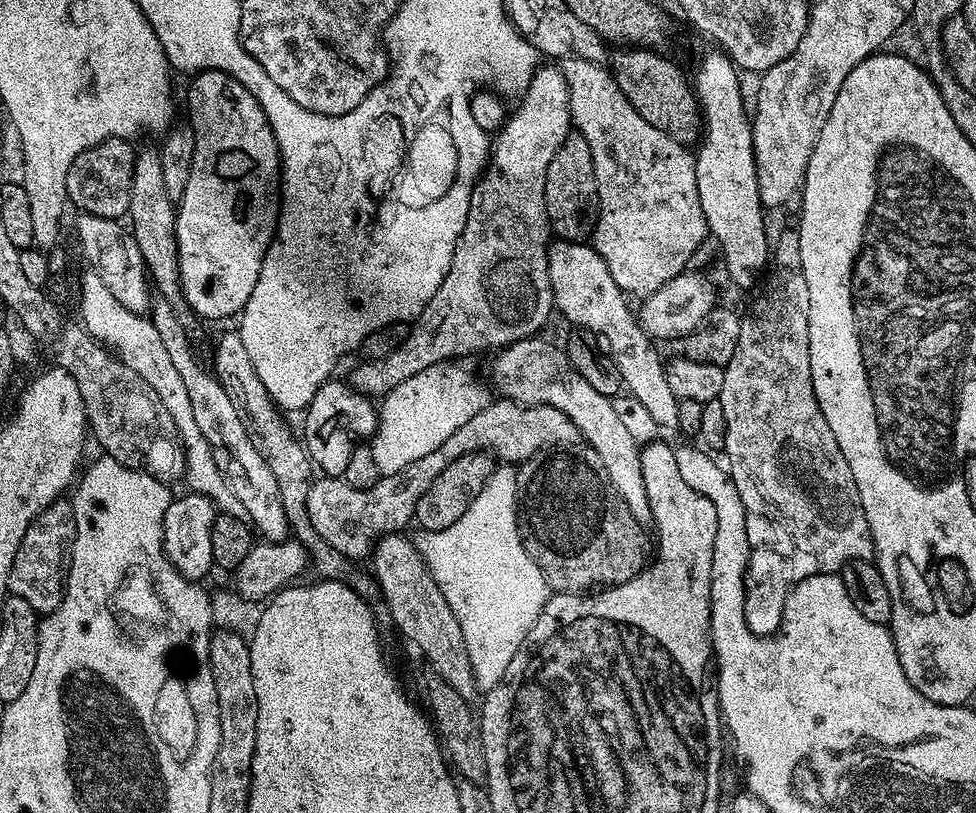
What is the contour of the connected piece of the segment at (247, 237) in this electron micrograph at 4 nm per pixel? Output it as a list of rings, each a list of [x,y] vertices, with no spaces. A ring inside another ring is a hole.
[[[205,70],[195,73],[192,89],[188,92],[188,116],[194,130],[194,162],[190,166],[190,178],[186,178],[186,190],[182,190],[182,198],[175,205],[176,210],[176,249],[178,250],[178,262],[180,263],[180,293],[184,295],[189,309],[201,321],[224,320],[227,316],[239,317],[244,311],[250,293],[258,283],[258,274],[262,270],[262,262],[266,258],[266,250],[271,246],[276,234],[276,218],[280,215],[280,151],[276,145],[274,134],[270,130],[270,122],[266,122],[266,114],[262,106],[230,74],[225,72],[213,72]]]

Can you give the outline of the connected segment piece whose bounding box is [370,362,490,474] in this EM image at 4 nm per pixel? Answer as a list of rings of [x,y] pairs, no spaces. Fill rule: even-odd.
[[[463,363],[430,366],[422,370],[422,374],[406,378],[402,386],[394,386],[394,390],[379,401],[376,435],[371,437],[370,445],[380,473],[389,471],[388,460],[397,460],[396,464],[400,466],[409,464],[426,451],[430,442],[445,440],[449,432],[463,426],[489,404],[489,389],[484,389],[460,364]]]

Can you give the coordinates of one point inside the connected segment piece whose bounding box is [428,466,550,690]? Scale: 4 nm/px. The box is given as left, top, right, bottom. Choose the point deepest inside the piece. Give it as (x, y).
(496, 594)

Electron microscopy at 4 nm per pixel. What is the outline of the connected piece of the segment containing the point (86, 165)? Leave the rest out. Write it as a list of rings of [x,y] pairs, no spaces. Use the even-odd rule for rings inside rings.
[[[111,136],[106,142],[95,144],[90,150],[78,154],[74,162],[70,162],[70,170],[66,174],[66,190],[68,199],[77,204],[80,212],[89,212],[111,220],[123,217],[128,211],[130,202],[130,182],[134,174],[136,155],[127,139]]]

